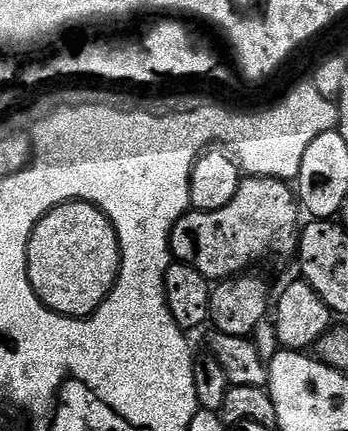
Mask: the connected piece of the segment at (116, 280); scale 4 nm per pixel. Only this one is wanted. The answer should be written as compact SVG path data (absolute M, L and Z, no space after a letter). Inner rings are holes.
M82 194L62 198L60 220L62 230L54 230L54 242L50 242L54 250L46 250L46 242L26 242L26 250L22 250L22 274L28 274L28 284L32 284L38 306L47 306L54 312L54 318L62 318L62 322L82 322L86 326L86 322L94 322L106 310L106 302L122 286L126 246L120 245L122 230L118 230L114 214L102 202L94 202L94 198L82 198ZM34 254L54 254L54 258L62 258L62 266L26 266L26 258L34 258Z

